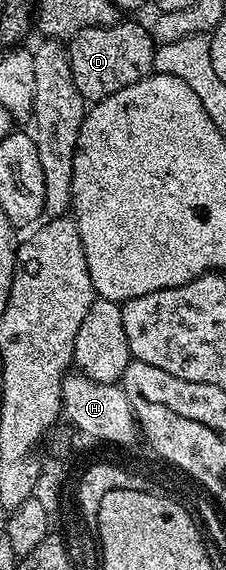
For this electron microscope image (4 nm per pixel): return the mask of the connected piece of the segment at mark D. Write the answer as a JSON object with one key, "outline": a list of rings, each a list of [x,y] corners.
{"outline":[[[119,20],[112,26],[89,26],[68,42],[72,80],[87,103],[100,102],[117,90],[149,78],[154,69],[155,49],[156,43],[145,25]]]}

